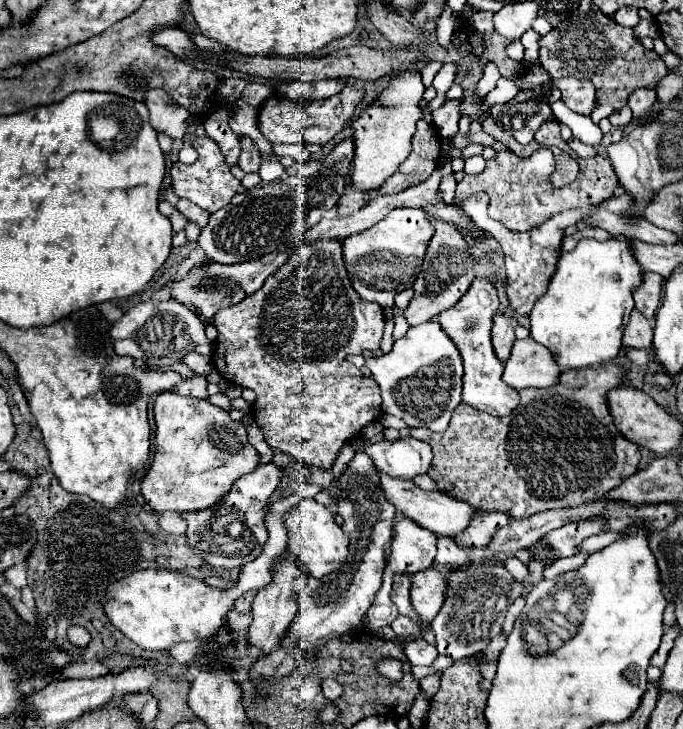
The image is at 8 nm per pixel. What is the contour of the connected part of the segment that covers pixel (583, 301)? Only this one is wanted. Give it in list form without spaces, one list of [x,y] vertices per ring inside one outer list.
[[[610,237],[608,241],[582,239],[574,251],[560,255],[548,291],[536,301],[530,319],[530,335],[534,341],[552,351],[556,365],[564,369],[594,367],[612,361],[622,347],[622,331],[626,315],[634,301],[632,289],[642,281],[626,237]]]

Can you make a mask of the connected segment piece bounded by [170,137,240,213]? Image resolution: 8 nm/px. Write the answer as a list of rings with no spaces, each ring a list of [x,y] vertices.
[[[196,137],[192,147],[198,151],[198,159],[192,165],[184,165],[180,161],[176,161],[172,165],[172,171],[170,171],[172,189],[180,199],[188,199],[188,201],[196,203],[198,207],[206,209],[208,213],[214,213],[214,211],[222,209],[224,205],[228,205],[228,201],[236,195],[240,181],[230,173],[230,167],[228,167],[228,163],[220,151],[220,145],[214,139]]]

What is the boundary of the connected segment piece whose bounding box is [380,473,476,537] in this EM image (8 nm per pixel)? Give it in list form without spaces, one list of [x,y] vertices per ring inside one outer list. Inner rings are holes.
[[[380,473],[380,483],[384,489],[384,495],[388,501],[394,503],[394,507],[408,515],[412,521],[416,521],[420,527],[432,531],[434,535],[448,535],[448,537],[456,537],[460,535],[472,521],[476,509],[470,503],[464,503],[462,499],[456,499],[452,495],[446,495],[444,491],[422,491],[420,487],[416,487],[412,481],[404,481],[404,479],[394,479],[388,477],[384,473]]]

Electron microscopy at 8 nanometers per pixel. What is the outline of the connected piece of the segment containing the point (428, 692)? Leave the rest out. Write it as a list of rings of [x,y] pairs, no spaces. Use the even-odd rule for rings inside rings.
[[[440,673],[426,675],[426,677],[420,681],[420,689],[422,689],[426,701],[430,701],[430,697],[438,691],[438,685],[440,685]]]

